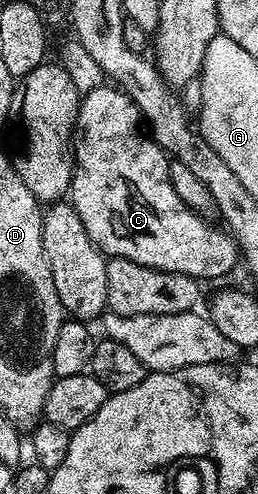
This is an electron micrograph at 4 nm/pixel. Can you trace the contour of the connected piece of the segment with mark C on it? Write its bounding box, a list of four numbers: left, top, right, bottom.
[69,84,241,282]

